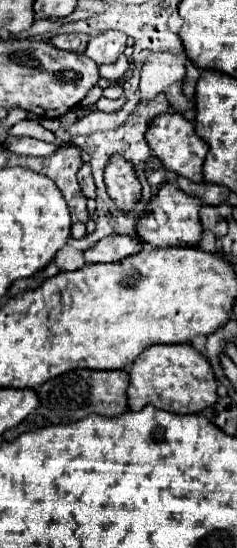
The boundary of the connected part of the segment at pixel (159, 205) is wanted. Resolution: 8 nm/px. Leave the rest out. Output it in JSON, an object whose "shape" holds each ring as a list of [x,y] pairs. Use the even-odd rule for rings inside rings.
{"shape":[[[162,183],[156,195],[146,205],[146,209],[142,211],[142,215],[138,217],[138,225],[136,225],[138,237],[144,243],[150,243],[152,247],[188,247],[188,245],[194,247],[198,245],[202,239],[202,223],[198,217],[198,211],[202,205],[190,203],[190,201],[198,201],[198,197],[190,197],[182,193],[182,189],[178,189],[174,183]],[[162,213],[166,215],[164,223],[162,223]]]}

